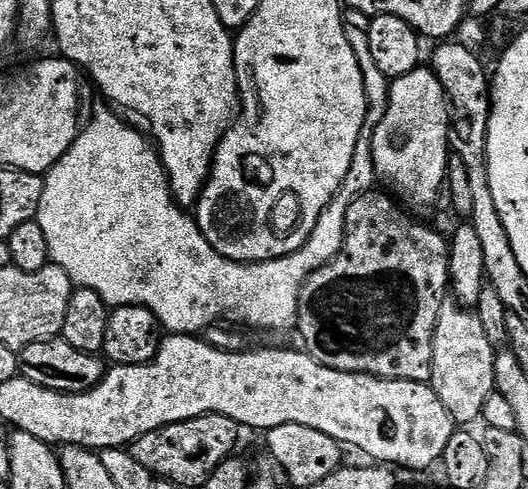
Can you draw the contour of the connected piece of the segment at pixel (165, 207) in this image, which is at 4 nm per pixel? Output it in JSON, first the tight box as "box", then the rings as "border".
{"box":[37,22,389,334],"border":[[[347,22],[343,29],[345,38],[349,38],[349,46],[353,46],[353,54],[357,54],[357,62],[365,78],[365,126],[361,126],[361,138],[357,138],[357,150],[353,150],[353,166],[349,166],[349,174],[341,190],[337,190],[333,202],[329,202],[329,206],[321,210],[321,218],[317,218],[313,234],[309,234],[305,246],[301,246],[299,252],[260,264],[238,264],[217,254],[217,250],[209,246],[205,234],[201,234],[194,219],[175,203],[171,184],[167,180],[167,171],[163,169],[163,160],[156,145],[146,135],[143,137],[137,129],[130,128],[118,116],[118,111],[107,107],[108,109],[101,109],[88,124],[86,121],[73,146],[69,146],[67,153],[51,167],[43,181],[37,219],[41,230],[45,230],[45,239],[49,242],[51,263],[63,268],[65,274],[69,274],[71,281],[78,287],[101,294],[103,301],[111,308],[147,308],[171,334],[203,334],[207,329],[224,322],[231,326],[248,324],[251,328],[269,328],[273,332],[283,332],[286,328],[294,329],[299,323],[299,295],[303,283],[314,272],[321,270],[321,266],[334,260],[345,238],[345,214],[349,214],[349,206],[353,206],[353,202],[361,198],[361,194],[372,191],[377,184],[371,139],[375,127],[381,122],[387,109],[389,81],[385,74],[381,74],[381,70],[377,70],[373,54],[369,54],[366,27],[358,28],[357,25]]]}

